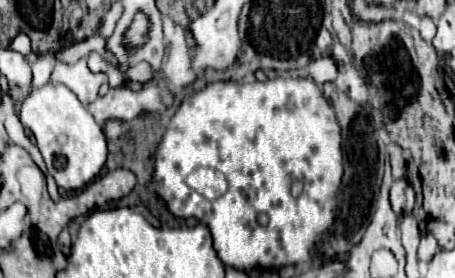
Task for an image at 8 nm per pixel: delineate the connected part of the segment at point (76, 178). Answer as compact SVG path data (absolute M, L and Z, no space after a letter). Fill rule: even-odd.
M47 83L45 87L33 89L21 105L19 119L23 127L33 133L35 145L43 155L47 173L55 179L59 187L67 191L81 189L91 183L103 169L107 159L105 135L93 115L87 111L87 107L83 107L77 95L65 89L65 85Z

